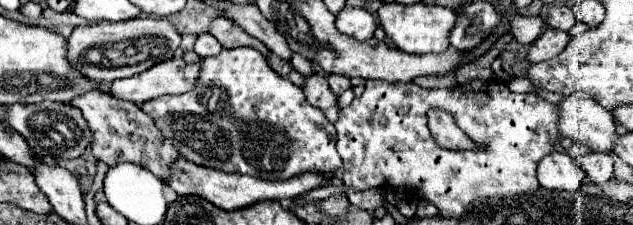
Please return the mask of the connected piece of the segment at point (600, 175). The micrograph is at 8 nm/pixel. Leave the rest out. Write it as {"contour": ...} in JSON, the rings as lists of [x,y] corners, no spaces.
{"contour":[[[591,152],[591,154],[587,154],[579,160],[579,166],[585,172],[585,176],[595,184],[603,184],[603,182],[613,178],[613,158],[611,158],[611,154]]]}

